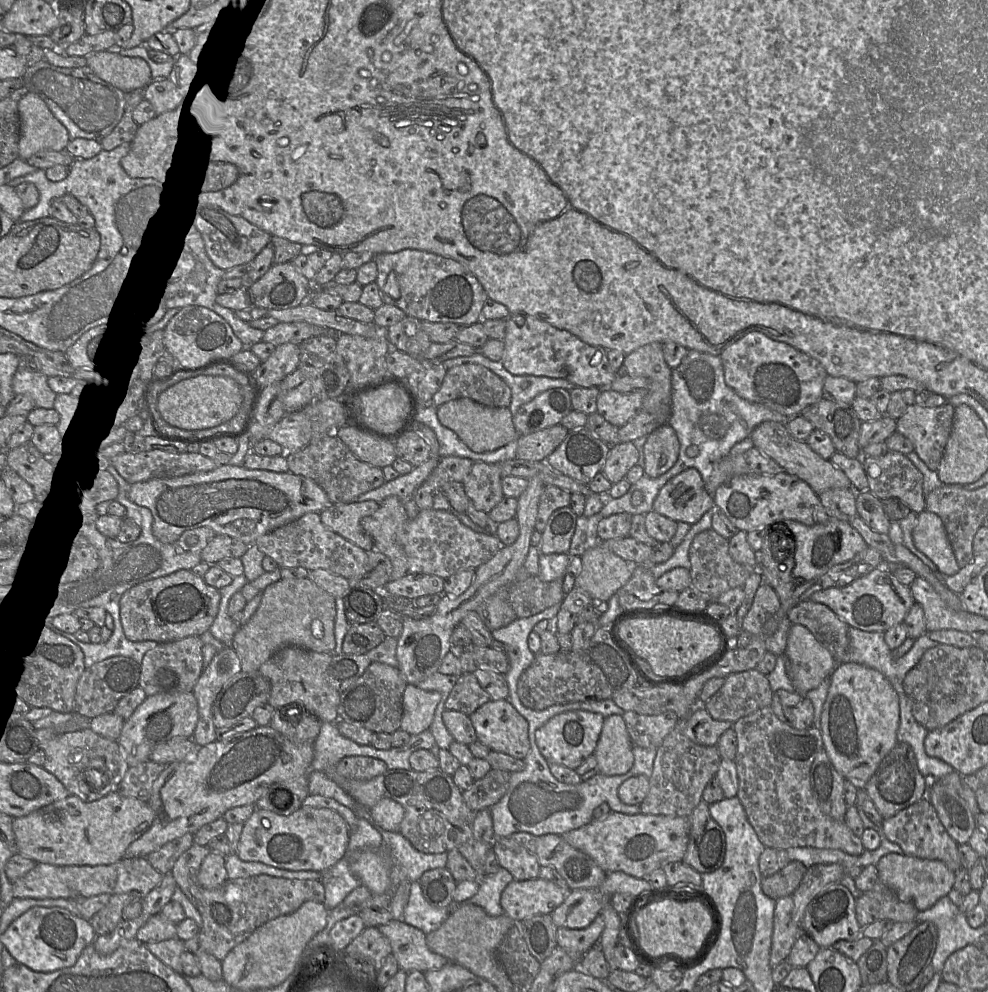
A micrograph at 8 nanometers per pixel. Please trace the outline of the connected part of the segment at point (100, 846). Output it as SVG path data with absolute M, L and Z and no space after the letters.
M110 792L99 800L84 802L78 797L68 795L40 808L28 816L13 820L13 833L16 852L36 864L64 866L110 865L123 859L130 844L144 834L153 824L155 812L148 802Z

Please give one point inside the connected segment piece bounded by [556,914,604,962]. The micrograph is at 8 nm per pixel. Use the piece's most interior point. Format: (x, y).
(576, 942)

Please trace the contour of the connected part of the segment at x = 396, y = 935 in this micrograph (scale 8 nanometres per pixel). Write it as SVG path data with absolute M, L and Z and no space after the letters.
M391 919L378 929L389 940L399 967L407 973L438 970L448 962L445 957L429 949L426 934L404 921Z

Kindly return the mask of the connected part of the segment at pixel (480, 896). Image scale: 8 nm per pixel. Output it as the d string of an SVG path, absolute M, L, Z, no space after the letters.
M500 867L494 874L481 876L478 892L463 903L478 905L490 916L501 916L505 914L500 904L501 894L513 880L512 874L507 869Z

